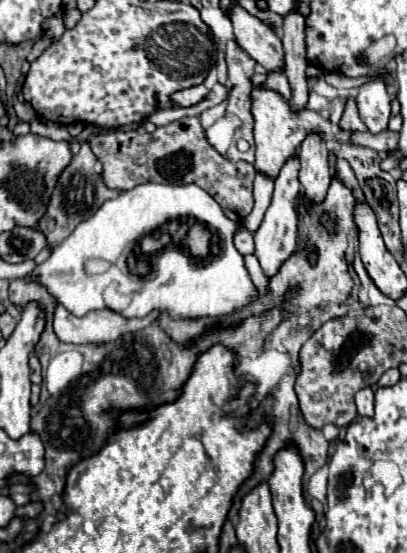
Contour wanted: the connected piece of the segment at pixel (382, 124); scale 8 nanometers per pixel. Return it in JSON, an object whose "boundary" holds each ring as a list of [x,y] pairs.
{"boundary":[[[368,81],[358,87],[356,105],[360,119],[366,123],[370,133],[378,133],[388,127],[390,121],[390,97],[382,81]]]}

